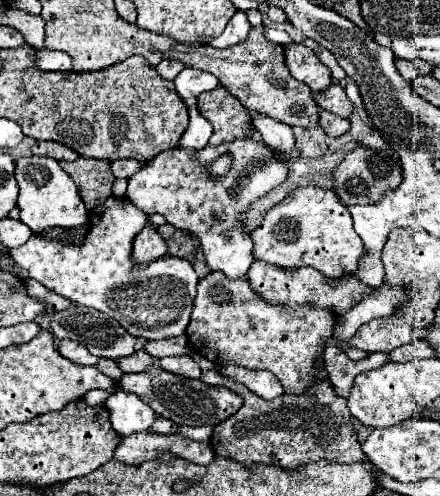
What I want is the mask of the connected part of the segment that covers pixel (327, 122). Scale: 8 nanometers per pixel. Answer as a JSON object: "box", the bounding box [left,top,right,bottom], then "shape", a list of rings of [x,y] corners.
{"box":[318,111,350,137],"shape":[[[320,111],[320,119],[318,119],[320,127],[326,131],[328,137],[338,137],[338,135],[344,135],[348,129],[350,129],[350,121],[348,119],[342,119],[334,113],[328,113],[328,111]]]}

